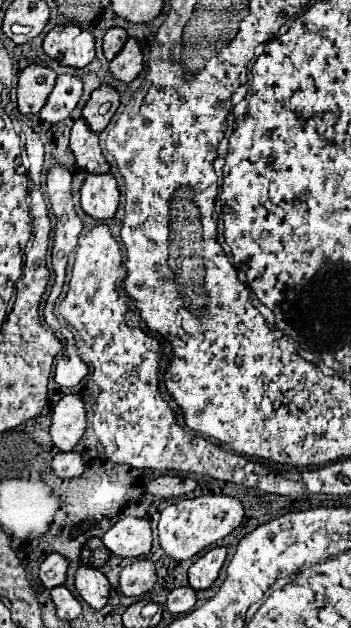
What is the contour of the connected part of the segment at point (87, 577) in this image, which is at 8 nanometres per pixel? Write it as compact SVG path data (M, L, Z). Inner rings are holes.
M81 566L75 572L75 590L95 610L101 610L109 596L109 582L97 568Z

